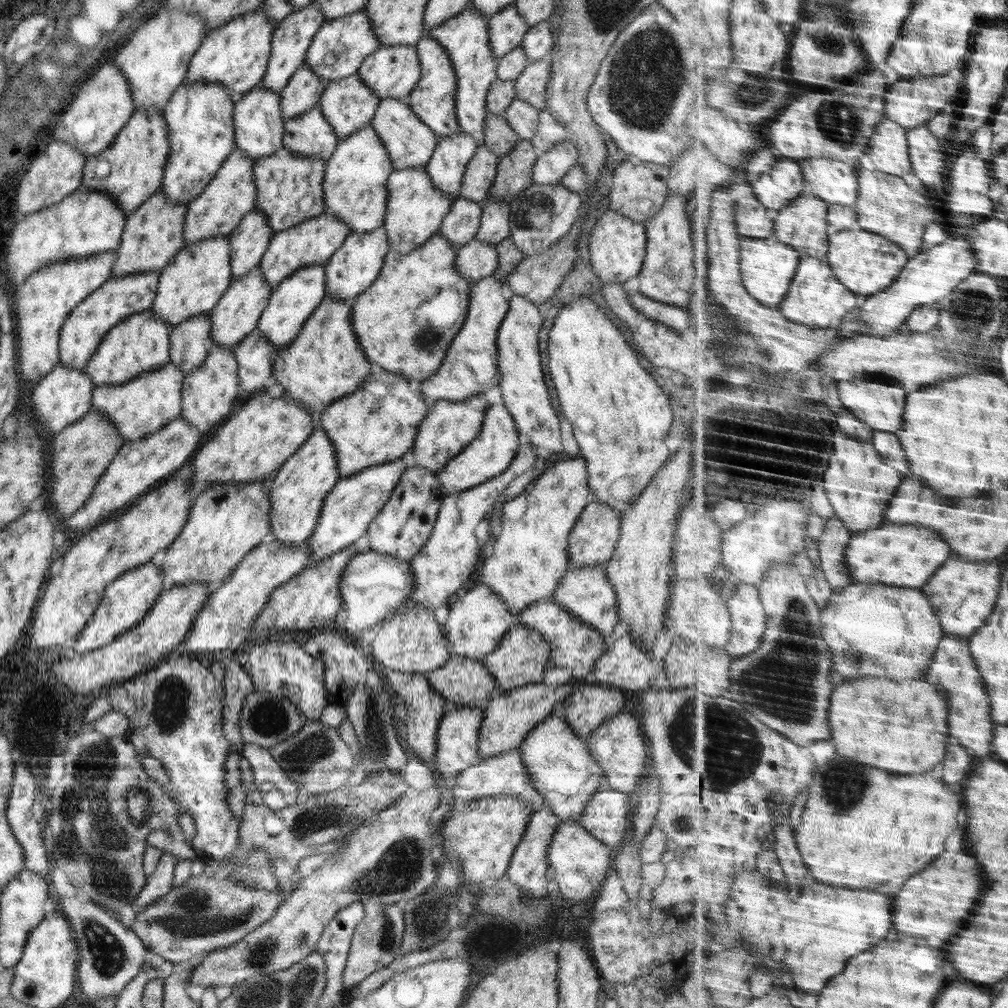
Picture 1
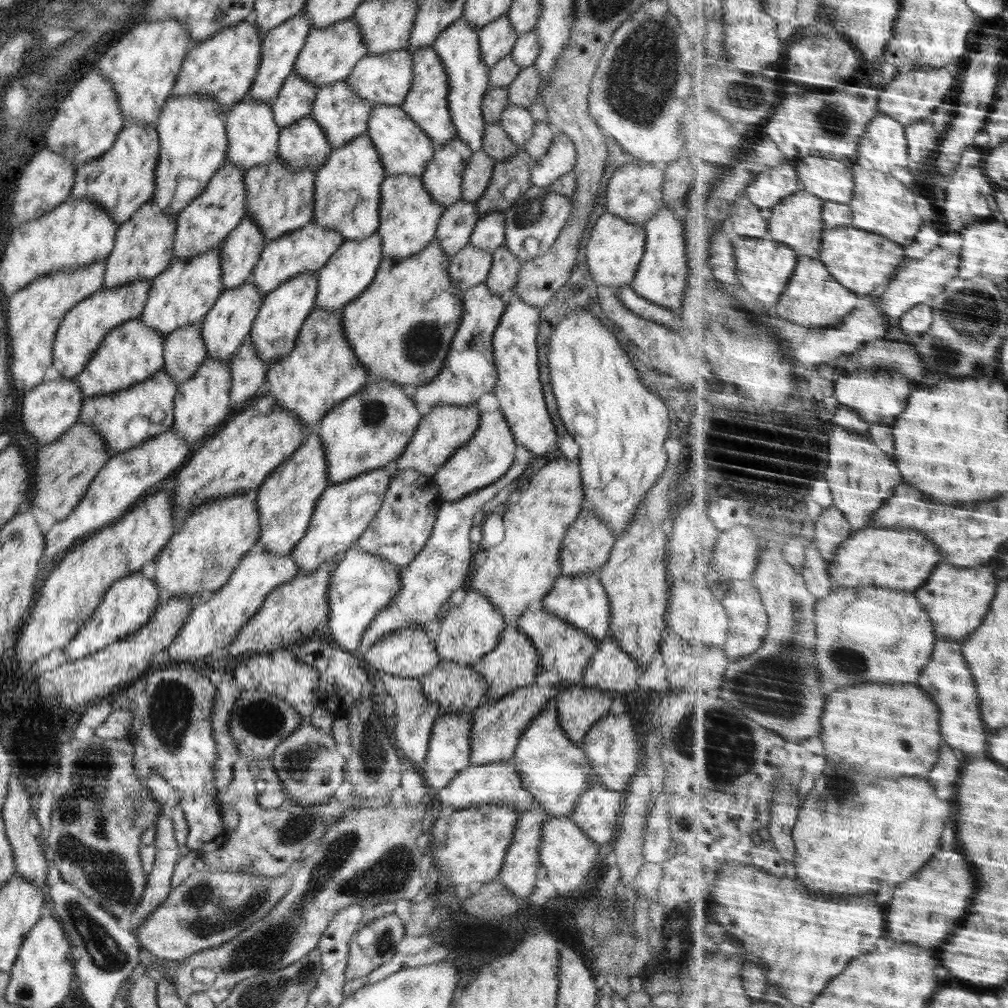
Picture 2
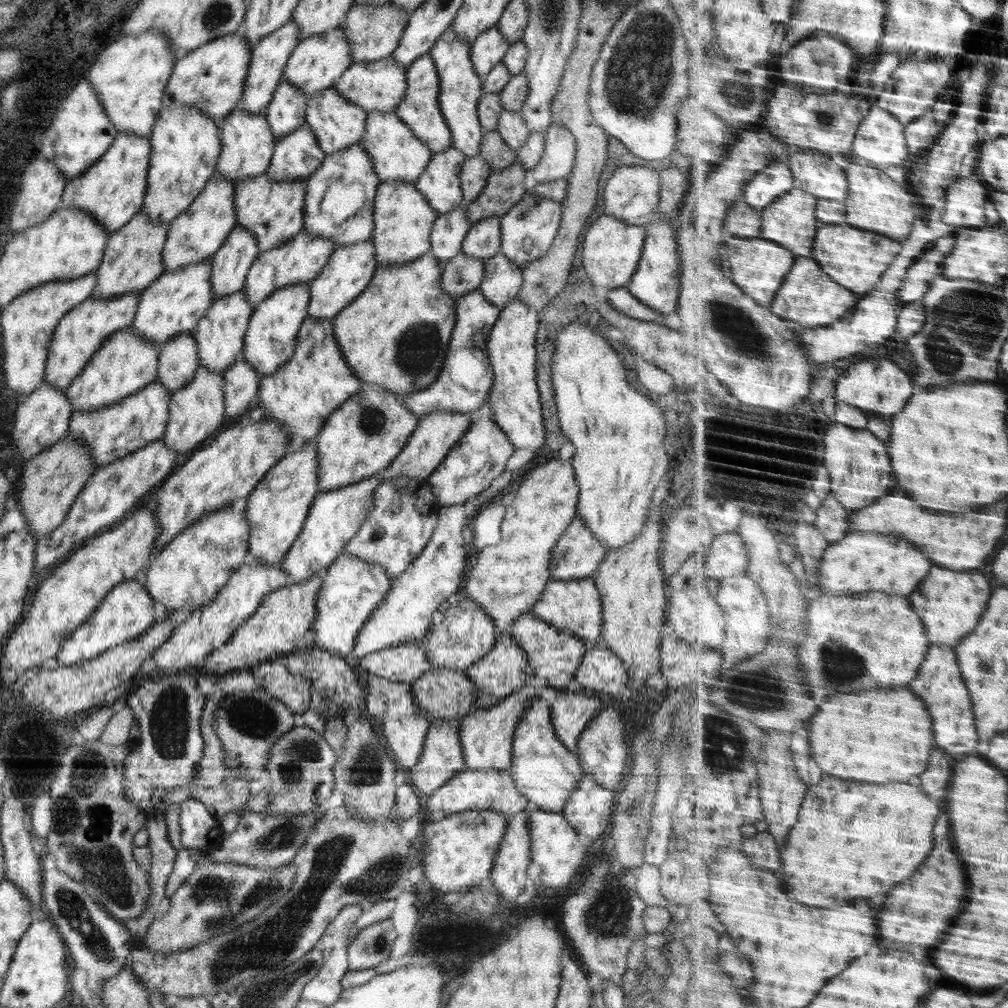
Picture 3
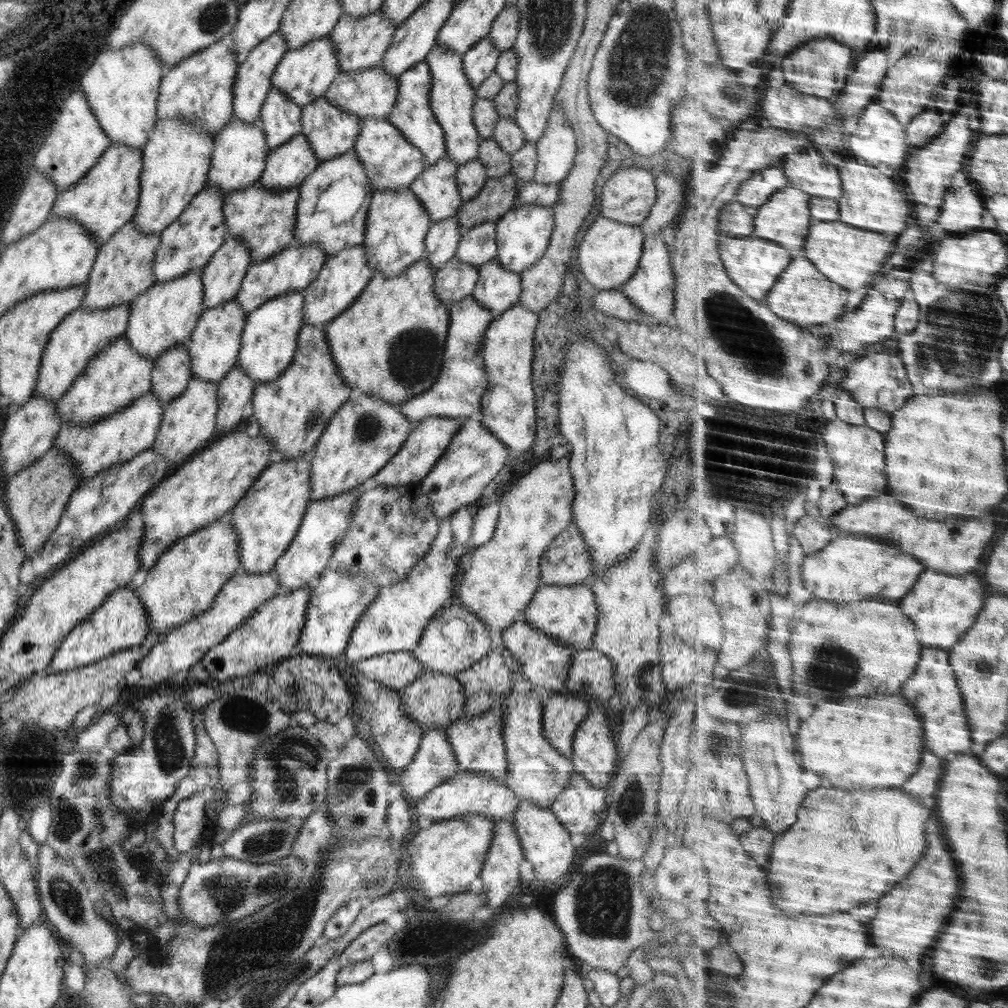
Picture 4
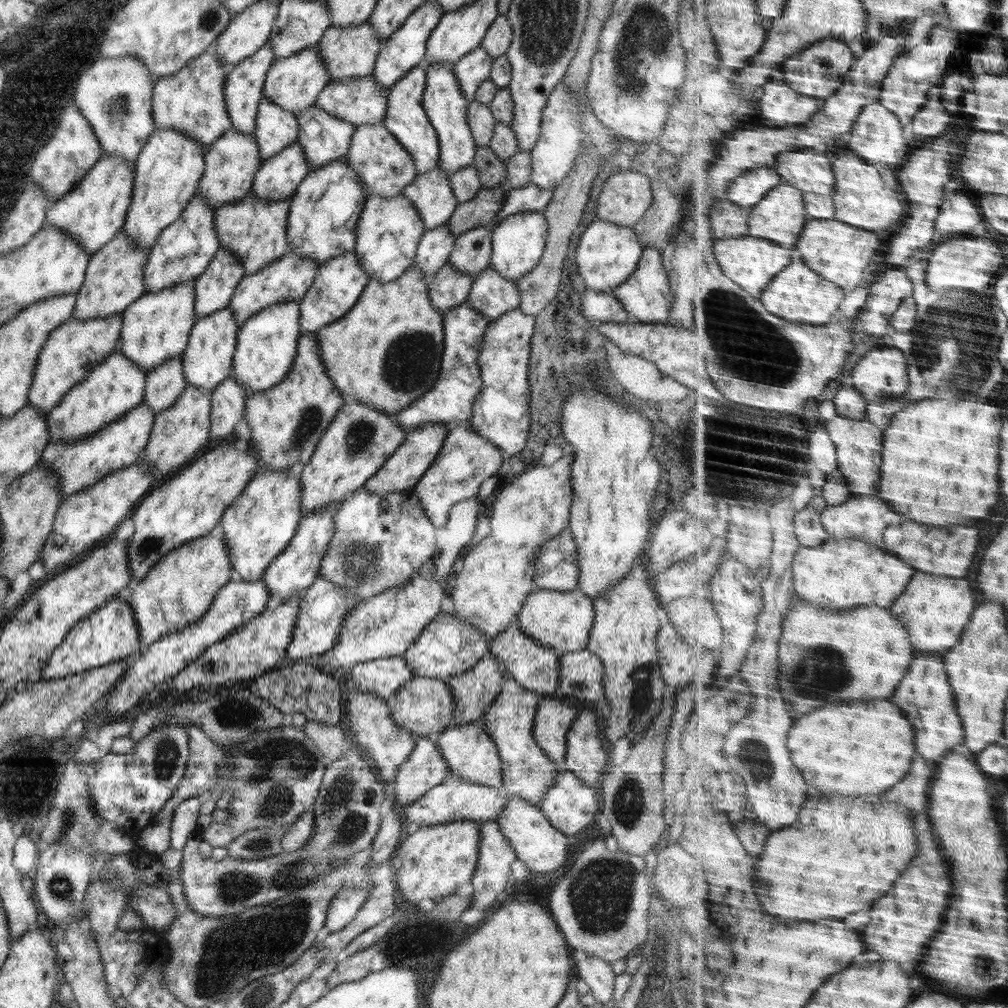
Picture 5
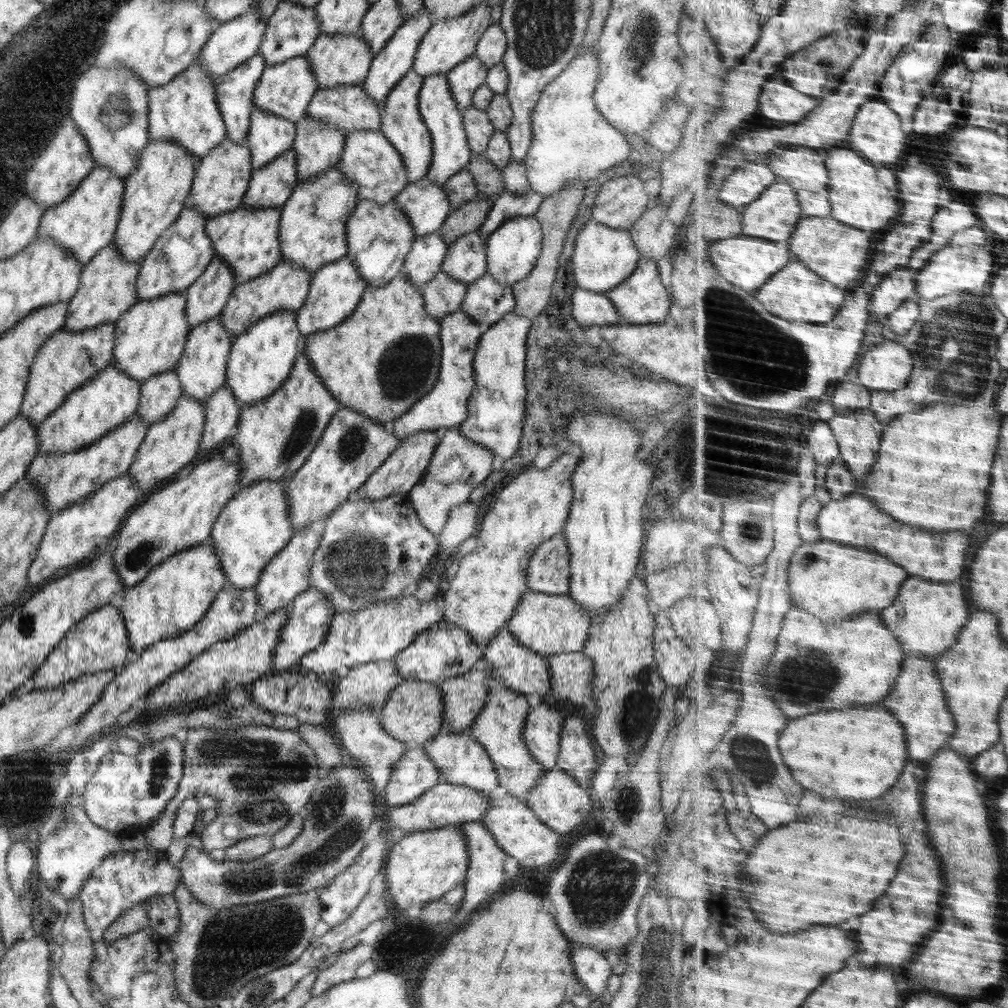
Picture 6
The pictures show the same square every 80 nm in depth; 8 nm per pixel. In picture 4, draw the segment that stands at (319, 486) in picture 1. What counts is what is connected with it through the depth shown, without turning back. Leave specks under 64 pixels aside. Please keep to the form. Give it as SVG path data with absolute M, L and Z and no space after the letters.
M284 459L282 462L271 463L257 476L255 483L250 486L246 494L238 500L231 510L231 524L239 536L240 569L246 574L258 574L273 570L275 562L284 554L296 536L300 523L304 518L311 497L310 459Z

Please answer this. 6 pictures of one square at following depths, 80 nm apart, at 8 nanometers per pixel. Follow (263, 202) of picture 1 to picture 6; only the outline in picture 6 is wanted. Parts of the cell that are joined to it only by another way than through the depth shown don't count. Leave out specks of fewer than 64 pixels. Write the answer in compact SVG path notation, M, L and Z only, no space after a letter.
M240 206L230 212L209 217L206 221L205 231L211 238L215 255L230 265L237 286L272 271L283 260L279 241L281 213L282 208L244 209Z

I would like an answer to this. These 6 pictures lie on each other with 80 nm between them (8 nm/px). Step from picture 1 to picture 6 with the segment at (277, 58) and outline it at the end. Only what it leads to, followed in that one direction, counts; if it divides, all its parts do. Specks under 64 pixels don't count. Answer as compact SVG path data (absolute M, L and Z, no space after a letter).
M256 53L216 80L216 102L218 103L220 114L226 125L227 138L236 145L244 144L248 138L251 121L250 115L255 109L253 94L255 86L259 83L266 65L264 57Z

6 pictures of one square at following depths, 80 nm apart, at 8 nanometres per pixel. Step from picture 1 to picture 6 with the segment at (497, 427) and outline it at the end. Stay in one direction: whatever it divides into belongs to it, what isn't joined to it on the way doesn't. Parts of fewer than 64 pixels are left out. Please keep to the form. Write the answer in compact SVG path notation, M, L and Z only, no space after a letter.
M459 427L447 429L434 449L428 468L408 492L420 522L432 534L440 534L447 523L450 511L469 501L472 490L484 482L488 475L493 475L498 463L498 458L491 450L466 438L459 431Z

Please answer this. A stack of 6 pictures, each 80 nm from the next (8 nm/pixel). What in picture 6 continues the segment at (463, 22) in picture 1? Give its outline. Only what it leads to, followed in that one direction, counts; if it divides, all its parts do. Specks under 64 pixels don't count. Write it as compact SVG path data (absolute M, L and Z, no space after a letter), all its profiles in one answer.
M432 74L423 77L418 100L422 120L432 134L432 147L434 147L434 156L432 156L432 164L430 164L426 179L443 186L454 174L466 169L472 157L468 137L464 131L461 111L453 99L445 74Z

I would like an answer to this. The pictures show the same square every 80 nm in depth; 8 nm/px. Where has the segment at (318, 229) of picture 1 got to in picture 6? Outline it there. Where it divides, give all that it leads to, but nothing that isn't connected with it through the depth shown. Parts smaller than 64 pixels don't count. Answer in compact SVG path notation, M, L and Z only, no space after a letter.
M280 260L272 271L235 287L221 312L223 325L234 338L250 328L257 320L273 312L280 310L297 312L307 299L312 277L306 269L286 263L286 260Z

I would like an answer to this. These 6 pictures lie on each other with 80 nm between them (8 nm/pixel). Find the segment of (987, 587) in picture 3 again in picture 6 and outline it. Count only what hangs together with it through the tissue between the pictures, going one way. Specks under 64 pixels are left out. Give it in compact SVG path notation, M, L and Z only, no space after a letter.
M912 576L903 586L896 602L882 612L888 628L903 642L907 658L922 657L936 661L956 646L958 636L970 623L970 604L962 582L924 580Z

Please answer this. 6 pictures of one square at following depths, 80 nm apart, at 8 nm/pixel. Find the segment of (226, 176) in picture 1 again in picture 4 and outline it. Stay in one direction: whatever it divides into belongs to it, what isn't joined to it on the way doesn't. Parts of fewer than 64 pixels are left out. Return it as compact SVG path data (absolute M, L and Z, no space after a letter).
M205 187L197 196L192 198L185 212L164 229L160 237L159 247L156 249L152 274L155 282L175 280L190 273L194 269L204 269L212 259L212 255L222 246L227 236L227 228L224 222L224 198L226 195L220 188Z

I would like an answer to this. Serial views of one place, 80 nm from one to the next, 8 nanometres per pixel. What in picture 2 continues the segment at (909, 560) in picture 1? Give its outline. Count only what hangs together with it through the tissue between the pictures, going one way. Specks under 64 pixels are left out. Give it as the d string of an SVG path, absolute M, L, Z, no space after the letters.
M869 527L854 532L851 538L842 544L829 573L837 588L880 586L917 591L928 582L940 562L940 548L934 542L928 542L928 538L918 530Z

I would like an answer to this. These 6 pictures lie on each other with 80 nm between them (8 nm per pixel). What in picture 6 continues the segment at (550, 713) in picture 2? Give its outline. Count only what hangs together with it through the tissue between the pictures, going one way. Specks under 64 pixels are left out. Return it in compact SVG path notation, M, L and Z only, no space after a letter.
M490 678L486 685L490 689L488 698L468 729L471 737L486 749L490 761L495 766L499 785L506 788L508 794L526 798L537 785L540 777L548 771L530 755L528 745L523 739L523 728L529 708L528 699L522 693L504 685L501 679Z

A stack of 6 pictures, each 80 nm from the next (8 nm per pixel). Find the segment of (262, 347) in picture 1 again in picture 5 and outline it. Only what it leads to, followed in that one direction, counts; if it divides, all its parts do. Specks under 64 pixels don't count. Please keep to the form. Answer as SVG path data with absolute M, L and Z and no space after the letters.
M230 375L212 392L208 446L235 436L234 426L246 410L248 390Z

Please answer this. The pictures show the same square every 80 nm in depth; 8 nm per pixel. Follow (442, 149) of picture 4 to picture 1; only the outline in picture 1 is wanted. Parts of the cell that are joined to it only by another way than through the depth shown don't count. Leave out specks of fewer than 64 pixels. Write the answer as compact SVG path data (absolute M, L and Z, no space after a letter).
M426 33L414 45L420 61L420 80L409 94L409 107L436 137L458 134L459 124L455 113L456 75L445 48Z

